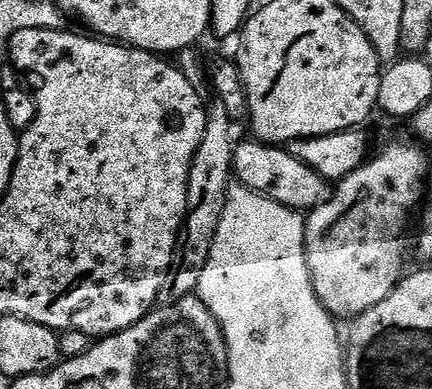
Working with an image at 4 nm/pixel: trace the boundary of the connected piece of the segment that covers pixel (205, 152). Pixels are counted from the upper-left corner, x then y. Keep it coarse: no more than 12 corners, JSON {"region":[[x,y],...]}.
{"region":[[214,102],[187,177],[161,305],[196,292],[234,174]]}

